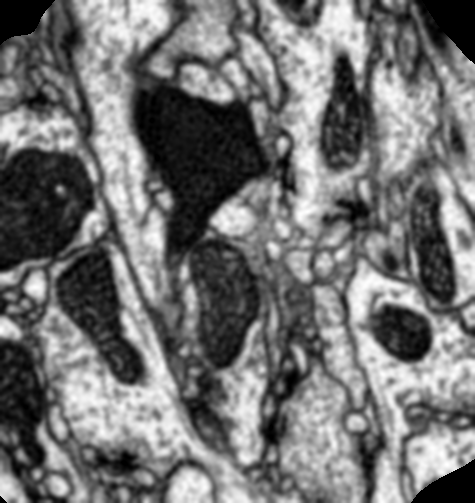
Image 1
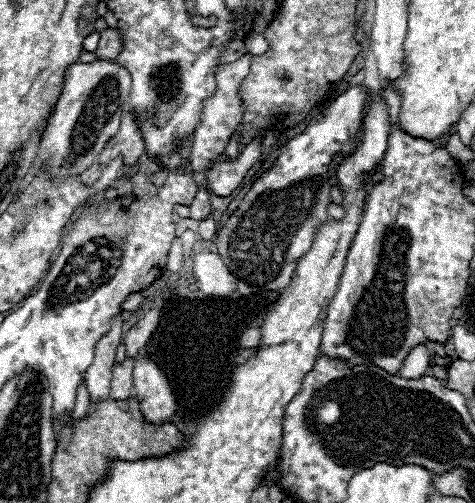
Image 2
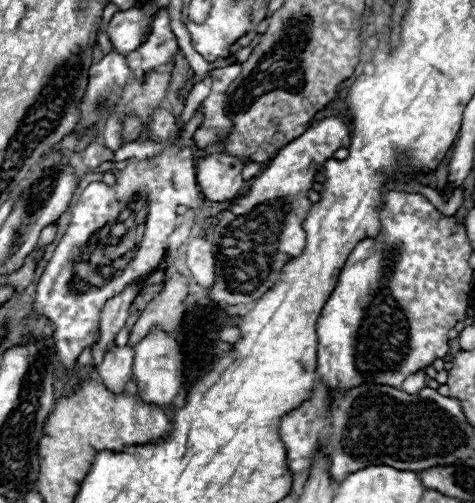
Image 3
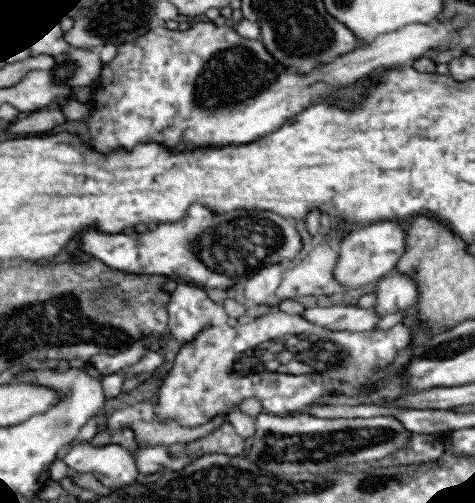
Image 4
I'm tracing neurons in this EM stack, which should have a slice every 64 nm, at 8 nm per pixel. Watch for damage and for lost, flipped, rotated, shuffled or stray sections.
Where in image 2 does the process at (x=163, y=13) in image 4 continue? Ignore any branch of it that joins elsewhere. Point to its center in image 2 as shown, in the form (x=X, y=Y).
(x=468, y=347)

